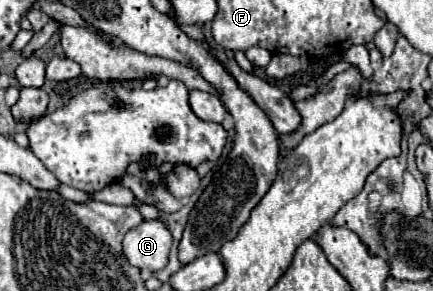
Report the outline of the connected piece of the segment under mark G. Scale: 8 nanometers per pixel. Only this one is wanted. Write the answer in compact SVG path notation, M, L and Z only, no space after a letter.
M144 220L124 236L124 256L136 268L158 272L168 264L172 234L162 220Z

